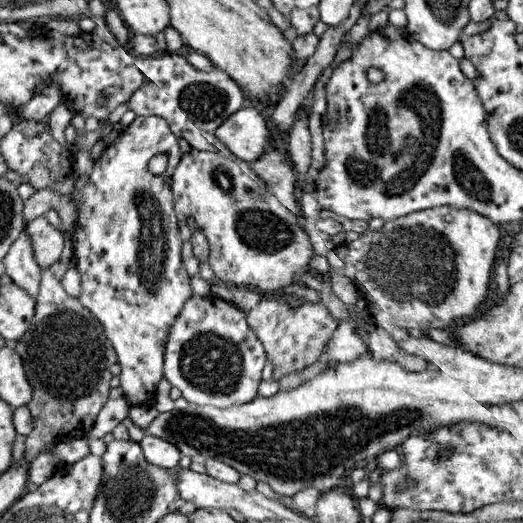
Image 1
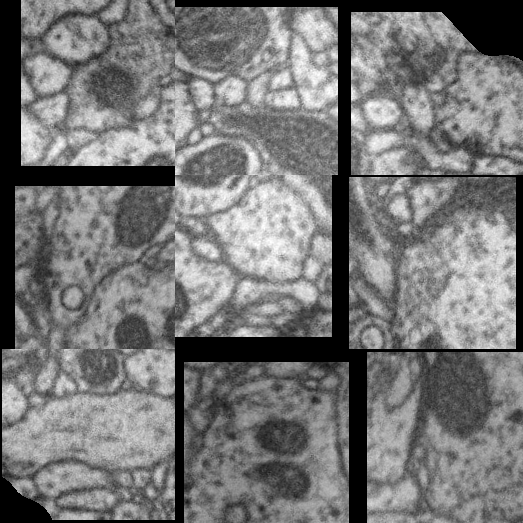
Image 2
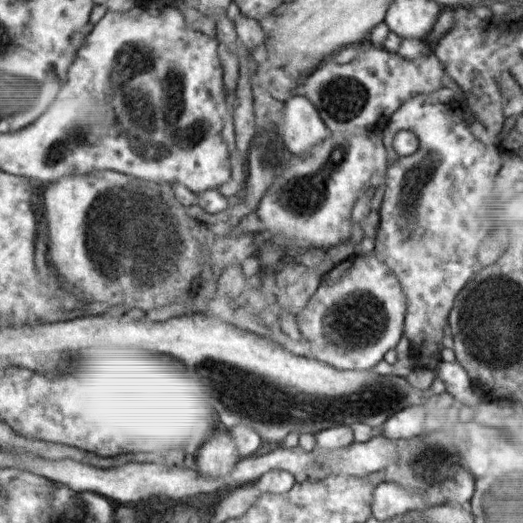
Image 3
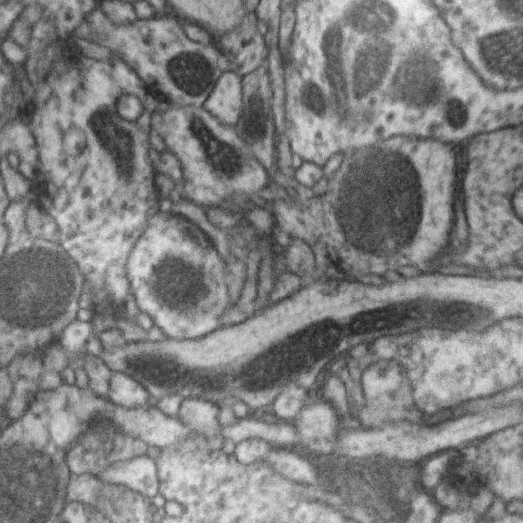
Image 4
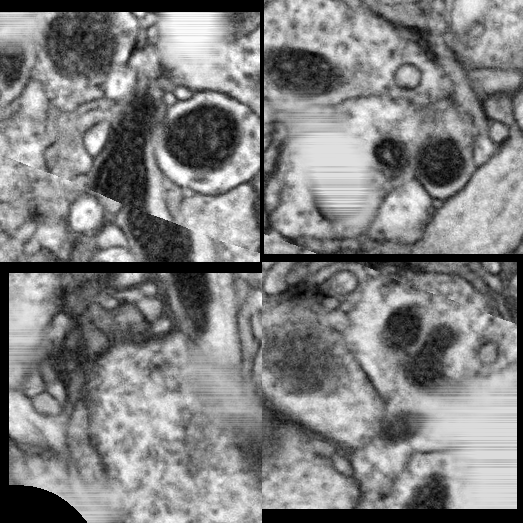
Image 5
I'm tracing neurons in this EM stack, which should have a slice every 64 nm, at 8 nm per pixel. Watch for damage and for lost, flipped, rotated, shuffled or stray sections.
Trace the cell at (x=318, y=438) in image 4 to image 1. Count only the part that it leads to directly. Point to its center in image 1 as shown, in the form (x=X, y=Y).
(x=337, y=514)

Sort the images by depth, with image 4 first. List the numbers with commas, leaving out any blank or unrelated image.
4, 3, 1, 5, 2

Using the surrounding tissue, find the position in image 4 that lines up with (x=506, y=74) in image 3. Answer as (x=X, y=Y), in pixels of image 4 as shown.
(x=22, y=19)

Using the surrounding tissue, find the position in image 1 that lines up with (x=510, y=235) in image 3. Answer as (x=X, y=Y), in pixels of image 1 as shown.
(x=56, y=266)

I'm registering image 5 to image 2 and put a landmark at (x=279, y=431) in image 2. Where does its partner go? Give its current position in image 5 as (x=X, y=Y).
(x=396, y=326)

